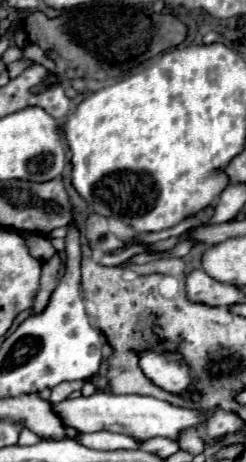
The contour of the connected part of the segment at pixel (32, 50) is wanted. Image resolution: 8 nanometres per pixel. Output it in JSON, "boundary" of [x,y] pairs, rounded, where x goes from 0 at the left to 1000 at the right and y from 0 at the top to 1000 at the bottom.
{"boundary":[[[114,95],[114,100],[89,108],[89,126],[98,126],[98,130],[122,130],[122,134],[146,134],[146,139],[171,141],[203,154],[224,149],[220,134],[195,128],[187,117],[171,113],[171,104],[146,100],[146,95]]]}

